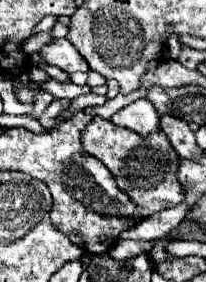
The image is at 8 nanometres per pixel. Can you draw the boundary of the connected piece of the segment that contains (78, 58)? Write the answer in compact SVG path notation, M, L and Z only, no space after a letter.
M52 39L38 53L42 55L42 59L48 65L56 65L66 73L76 73L76 71L88 71L90 69L86 65L86 61L82 61L82 55L66 39Z

